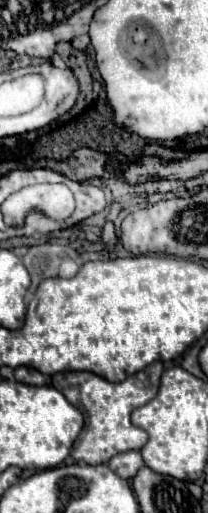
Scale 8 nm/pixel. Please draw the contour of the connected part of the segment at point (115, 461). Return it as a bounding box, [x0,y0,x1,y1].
[109,452,145,480]

